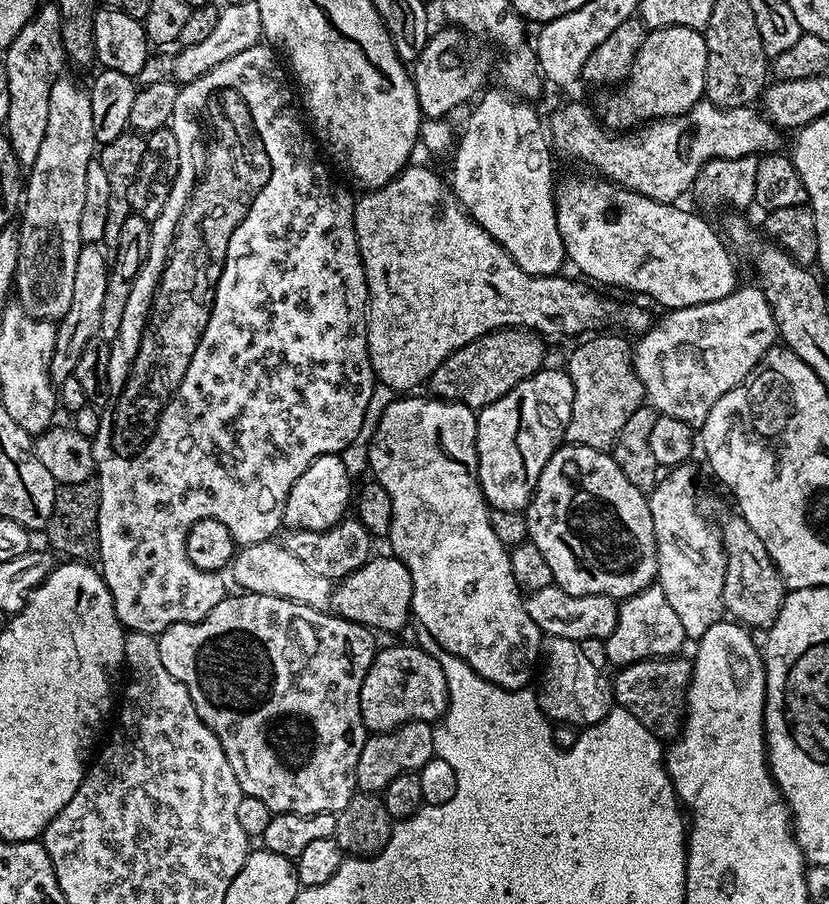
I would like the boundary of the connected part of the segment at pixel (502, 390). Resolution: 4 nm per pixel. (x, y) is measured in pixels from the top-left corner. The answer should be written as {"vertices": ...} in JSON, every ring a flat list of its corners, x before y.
{"vertices":[[523,327,488,332,447,356,438,370,434,370,430,377,431,395,441,400,451,400,453,404,464,404,473,410,493,404,514,390,518,382,530,378,545,367,543,343,545,341,537,333]]}

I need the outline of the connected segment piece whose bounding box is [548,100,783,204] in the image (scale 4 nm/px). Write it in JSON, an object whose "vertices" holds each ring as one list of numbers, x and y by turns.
{"vertices":[[701,100,682,115,647,121,629,132,607,129,593,109,591,112,578,102,570,102,560,107,548,121,548,133,559,155,580,160,616,187,663,204,677,203,678,198,691,189,706,162,777,153,783,136,753,105,720,108,707,100]]}

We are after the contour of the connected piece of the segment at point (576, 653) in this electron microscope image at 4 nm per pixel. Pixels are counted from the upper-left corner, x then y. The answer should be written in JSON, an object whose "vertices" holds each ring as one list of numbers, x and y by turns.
{"vertices":[[557,636,541,637,540,660,541,674,539,671,538,686,536,685,537,700,544,715,551,721,558,724,572,724,575,726,587,726,589,724,603,723,606,714,615,705,613,683,609,677,604,676,604,672,587,661,586,655,582,653,579,641,568,638,558,638]]}

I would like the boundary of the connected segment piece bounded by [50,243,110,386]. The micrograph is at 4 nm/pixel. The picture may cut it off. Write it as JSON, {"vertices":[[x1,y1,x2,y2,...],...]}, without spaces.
{"vertices":[[81,243,78,267,74,269,74,298,70,298,70,310,56,324,54,354,50,358,50,378,53,385,60,385,76,374,78,358,86,350,86,342,97,339,102,326,102,301,106,295,106,282,110,271,110,260,100,244]]}

